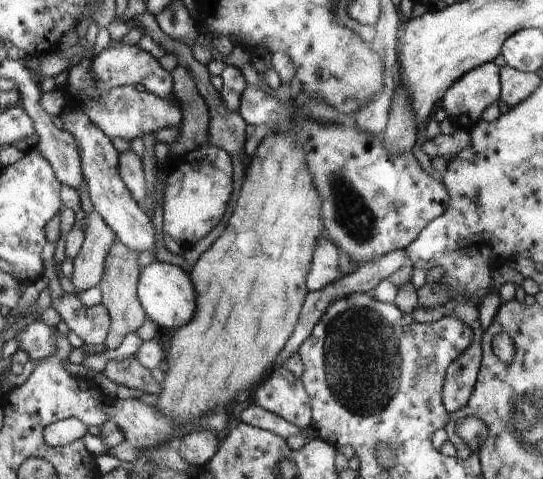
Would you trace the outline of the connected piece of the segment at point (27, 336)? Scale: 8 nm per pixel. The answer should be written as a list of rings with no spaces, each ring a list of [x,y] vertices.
[[[40,319],[29,323],[16,337],[19,339],[19,349],[25,351],[31,359],[47,361],[58,353],[55,328]]]

